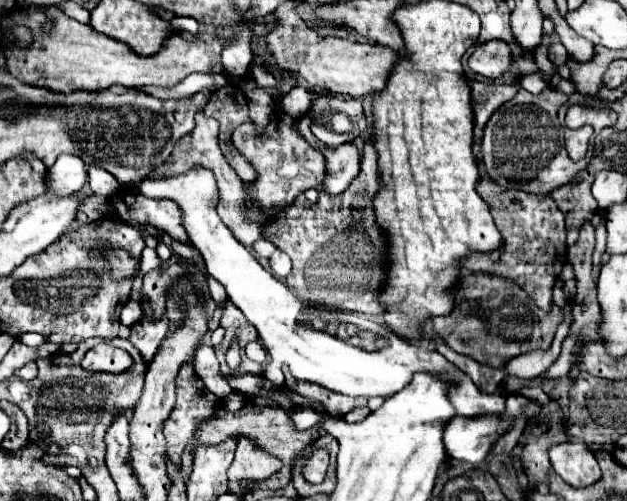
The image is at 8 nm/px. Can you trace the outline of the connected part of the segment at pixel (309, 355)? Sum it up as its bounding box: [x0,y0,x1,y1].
[123,170,508,418]

